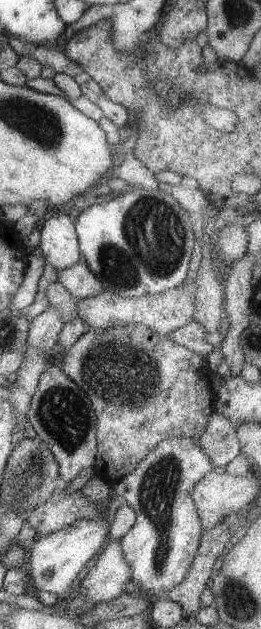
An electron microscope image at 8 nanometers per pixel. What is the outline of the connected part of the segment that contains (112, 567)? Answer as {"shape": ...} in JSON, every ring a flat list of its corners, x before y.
{"shape":[[118,541,106,543,97,562,80,583,79,592,91,606,117,598,132,580,132,570,126,563,121,545]]}

